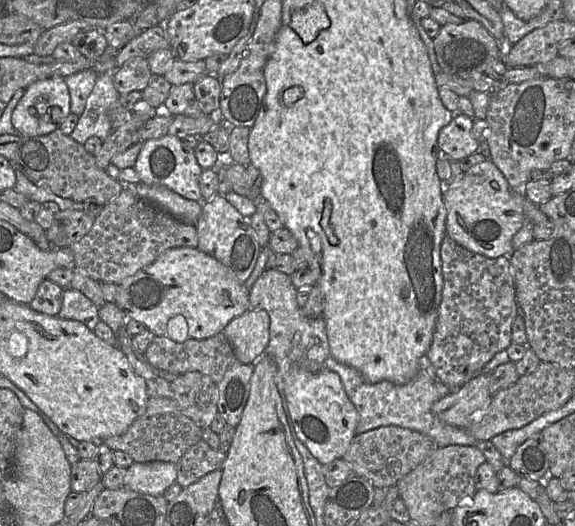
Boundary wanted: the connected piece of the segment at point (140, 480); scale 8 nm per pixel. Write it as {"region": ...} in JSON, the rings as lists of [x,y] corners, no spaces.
{"region":[[[133,462],[127,468],[124,487],[146,495],[163,496],[177,478],[176,464],[169,462]]]}

